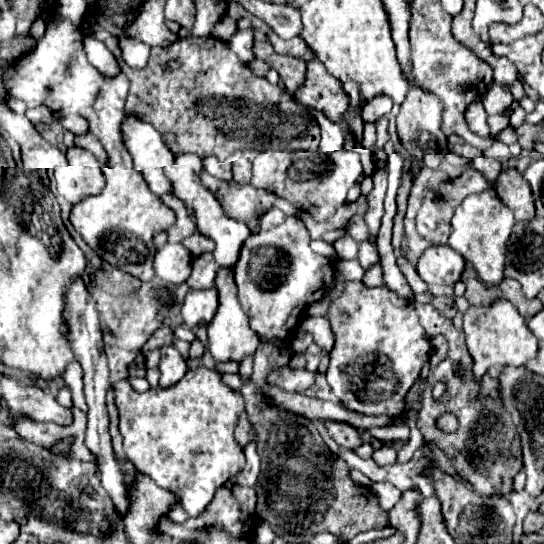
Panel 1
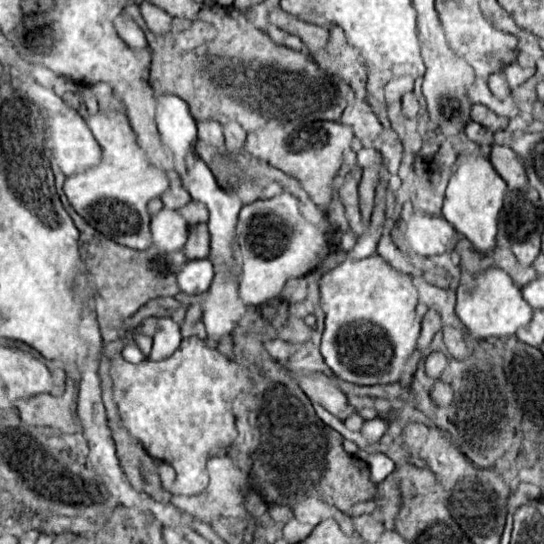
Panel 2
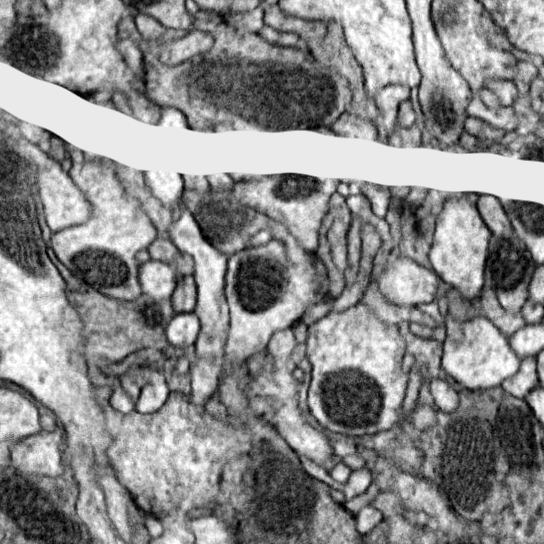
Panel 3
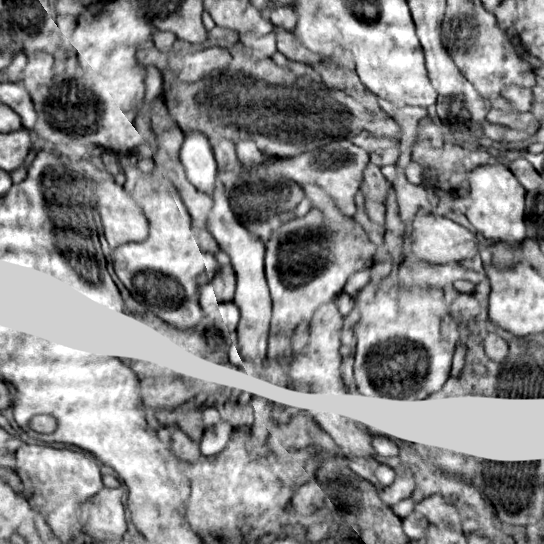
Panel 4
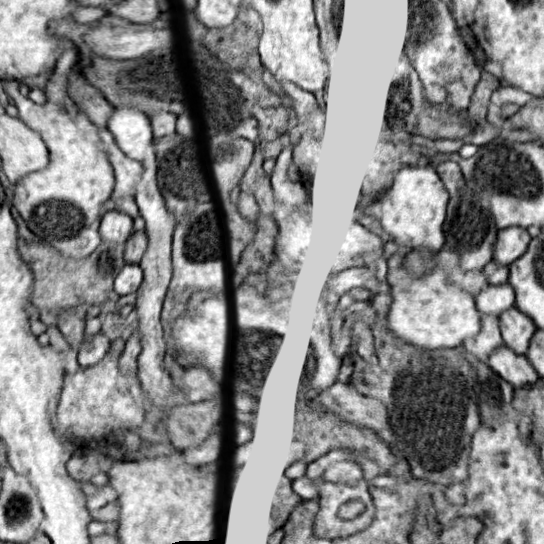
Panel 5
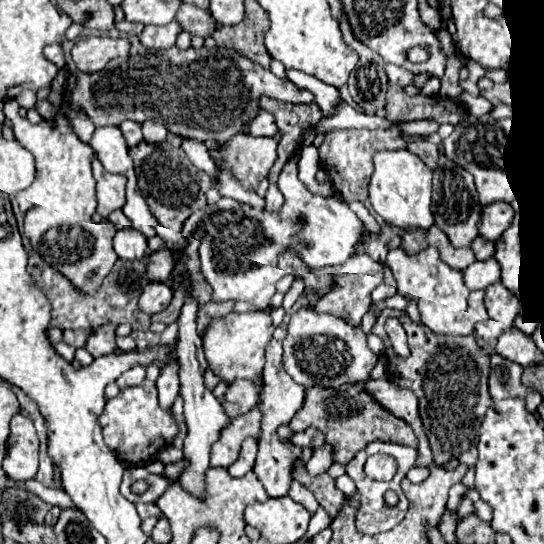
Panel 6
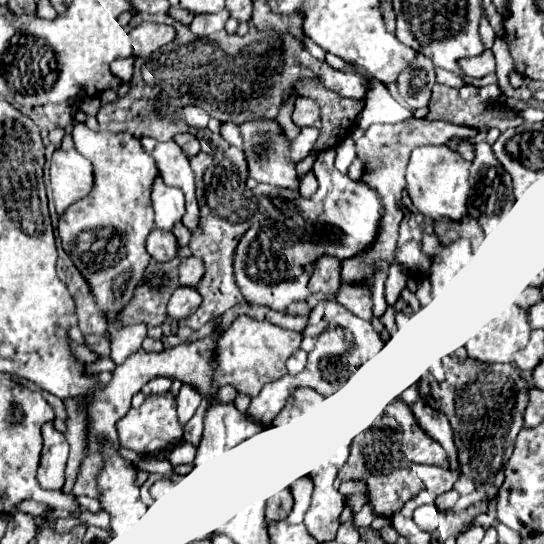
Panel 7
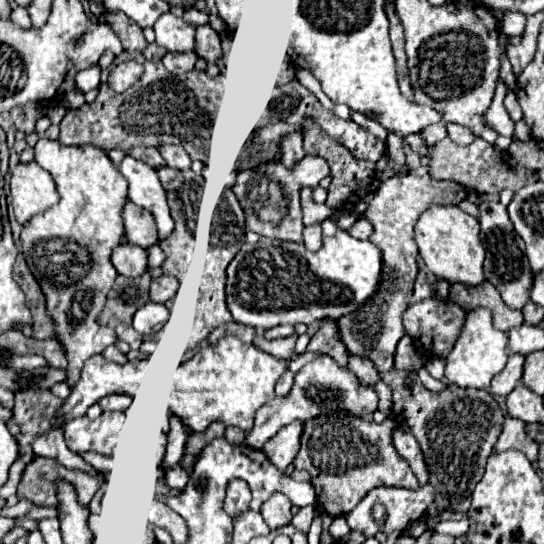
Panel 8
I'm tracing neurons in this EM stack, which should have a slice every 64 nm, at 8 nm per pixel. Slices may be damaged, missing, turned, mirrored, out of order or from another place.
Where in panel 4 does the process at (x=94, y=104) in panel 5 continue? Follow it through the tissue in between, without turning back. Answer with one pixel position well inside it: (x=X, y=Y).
(x=161, y=119)

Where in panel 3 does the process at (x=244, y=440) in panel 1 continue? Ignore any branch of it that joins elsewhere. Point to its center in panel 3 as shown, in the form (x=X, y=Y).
(x=233, y=473)

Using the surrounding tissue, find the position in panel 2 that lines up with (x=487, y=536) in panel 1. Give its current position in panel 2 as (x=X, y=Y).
(x=479, y=508)

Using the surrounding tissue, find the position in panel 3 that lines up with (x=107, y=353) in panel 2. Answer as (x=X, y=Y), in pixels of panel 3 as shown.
(x=96, y=398)

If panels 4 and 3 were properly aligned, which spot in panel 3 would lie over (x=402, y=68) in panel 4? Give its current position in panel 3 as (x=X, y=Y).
(x=390, y=39)

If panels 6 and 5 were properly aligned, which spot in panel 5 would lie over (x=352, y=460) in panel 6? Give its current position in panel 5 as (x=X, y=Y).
(x=312, y=463)

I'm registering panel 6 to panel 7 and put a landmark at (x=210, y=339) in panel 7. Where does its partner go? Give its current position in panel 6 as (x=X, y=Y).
(x=185, y=333)

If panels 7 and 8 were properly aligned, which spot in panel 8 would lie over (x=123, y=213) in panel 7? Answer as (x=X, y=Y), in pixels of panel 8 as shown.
(x=85, y=225)

